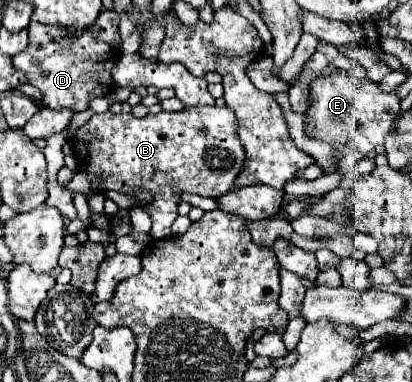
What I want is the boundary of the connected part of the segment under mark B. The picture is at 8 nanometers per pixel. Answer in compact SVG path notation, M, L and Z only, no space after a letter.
M192 106L182 112L160 112L156 116L144 116L136 118L132 114L120 112L104 112L96 114L80 126L72 136L70 136L70 146L74 150L74 156L78 160L78 170L88 172L98 176L94 180L94 190L108 192L116 190L122 194L134 194L140 190L146 190L152 194L152 200L144 204L142 208L150 214L152 218L152 238L166 238L170 236L170 226L172 220L176 218L176 206L180 204L178 194L174 192L174 184L180 184L180 188L188 194L206 194L208 198L220 198L228 190L232 190L234 180L238 178L242 164L244 164L244 148L238 140L238 122L234 118L234 112L228 108L218 108L218 106Z

